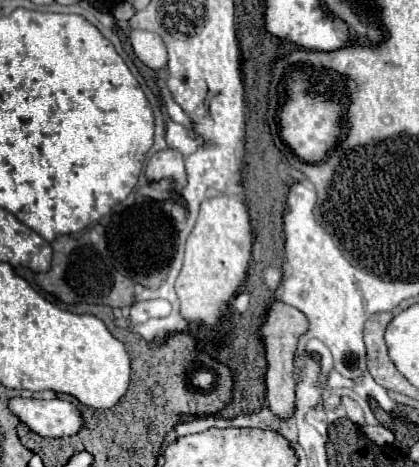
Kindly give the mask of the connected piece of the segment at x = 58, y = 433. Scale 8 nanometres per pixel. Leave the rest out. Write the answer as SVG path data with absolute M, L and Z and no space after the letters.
M12 398L8 402L8 408L32 432L48 438L74 436L84 426L78 406L60 398L52 398L52 400Z

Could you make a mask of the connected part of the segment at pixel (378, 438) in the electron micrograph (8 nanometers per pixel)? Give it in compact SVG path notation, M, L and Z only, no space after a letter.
M364 426L362 430L364 430L364 434L366 434L372 442L376 442L376 444L380 444L380 446L394 442L394 434L392 434L388 428L384 428L384 426Z

